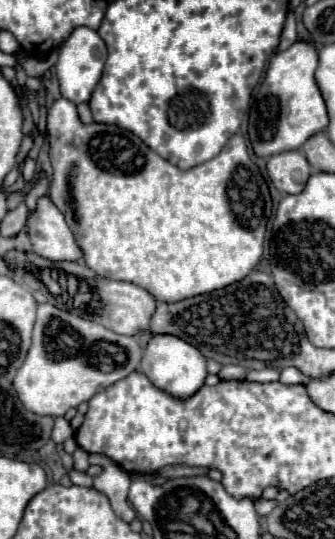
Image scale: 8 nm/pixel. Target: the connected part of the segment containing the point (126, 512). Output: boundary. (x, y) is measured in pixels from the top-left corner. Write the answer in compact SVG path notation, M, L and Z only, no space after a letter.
M90 454L90 464L100 464L104 468L104 472L94 478L94 488L102 490L110 498L114 512L124 522L132 522L136 518L136 512L128 502L128 486L132 482L128 474L122 472L110 458L102 454Z

